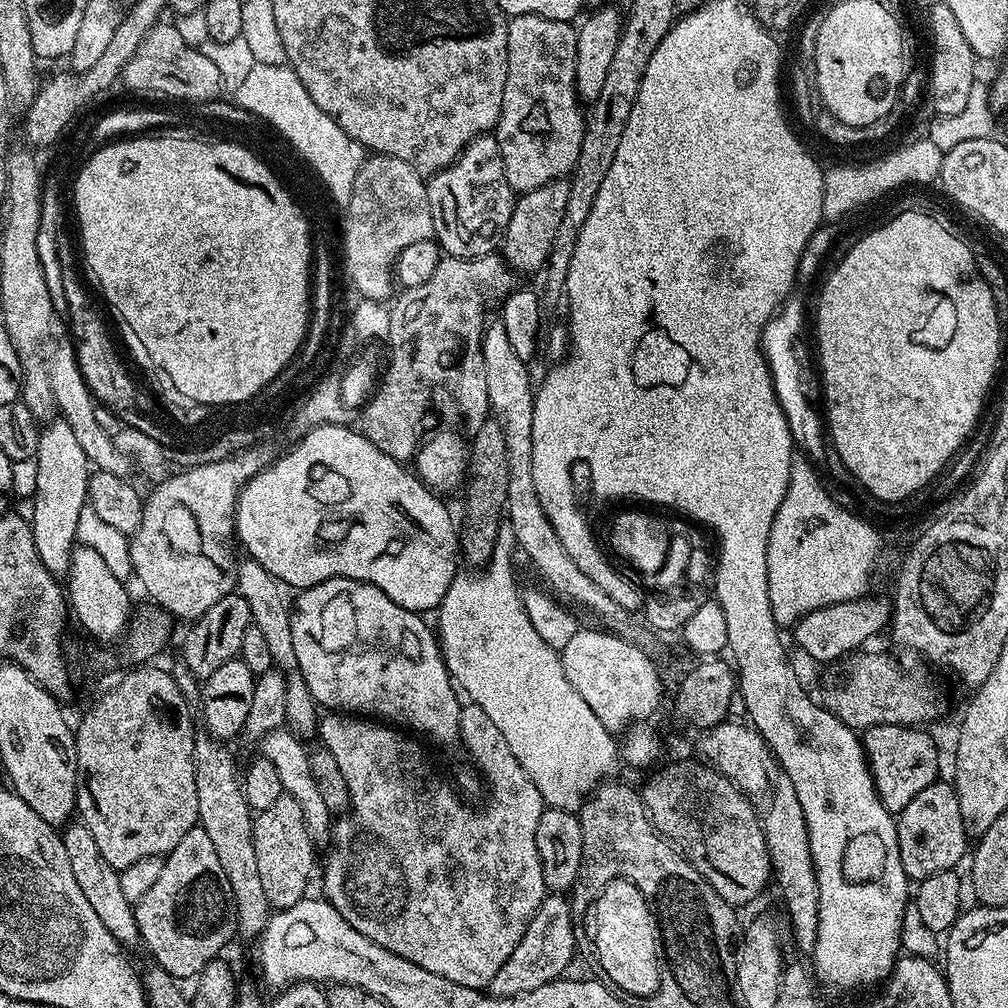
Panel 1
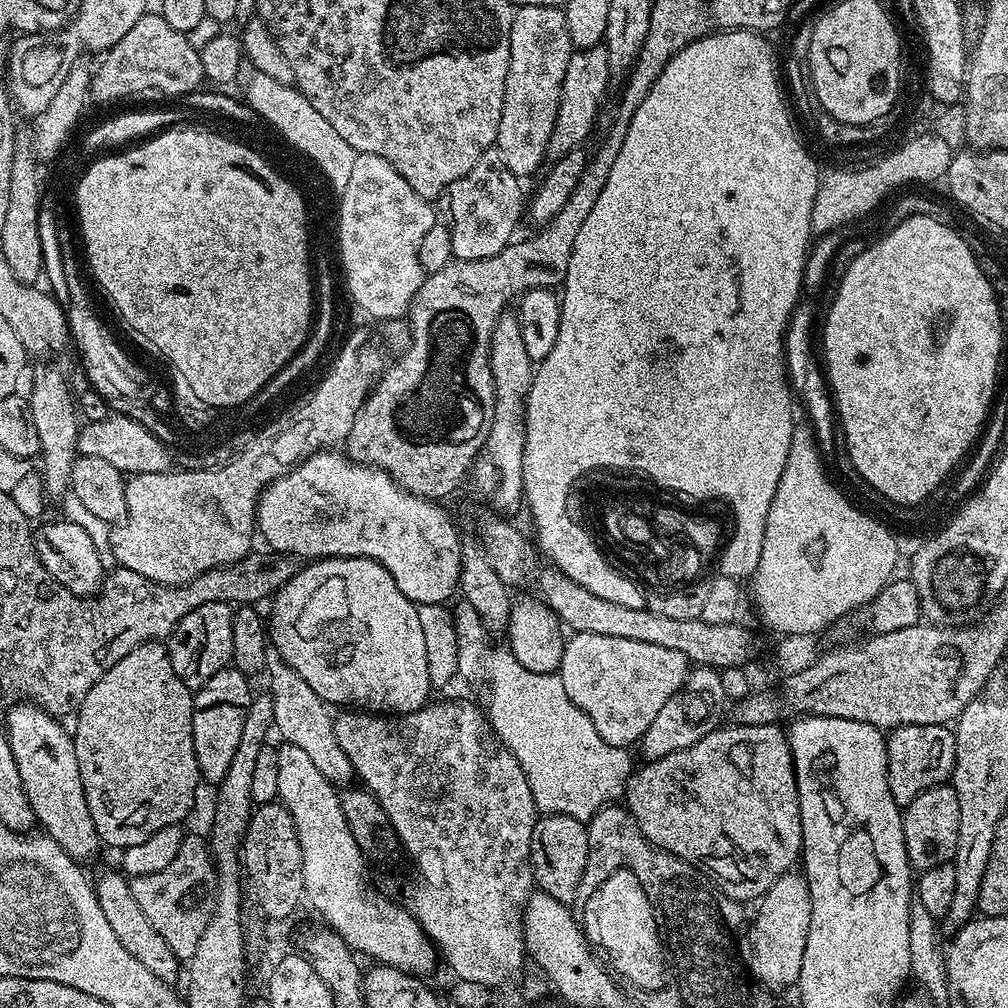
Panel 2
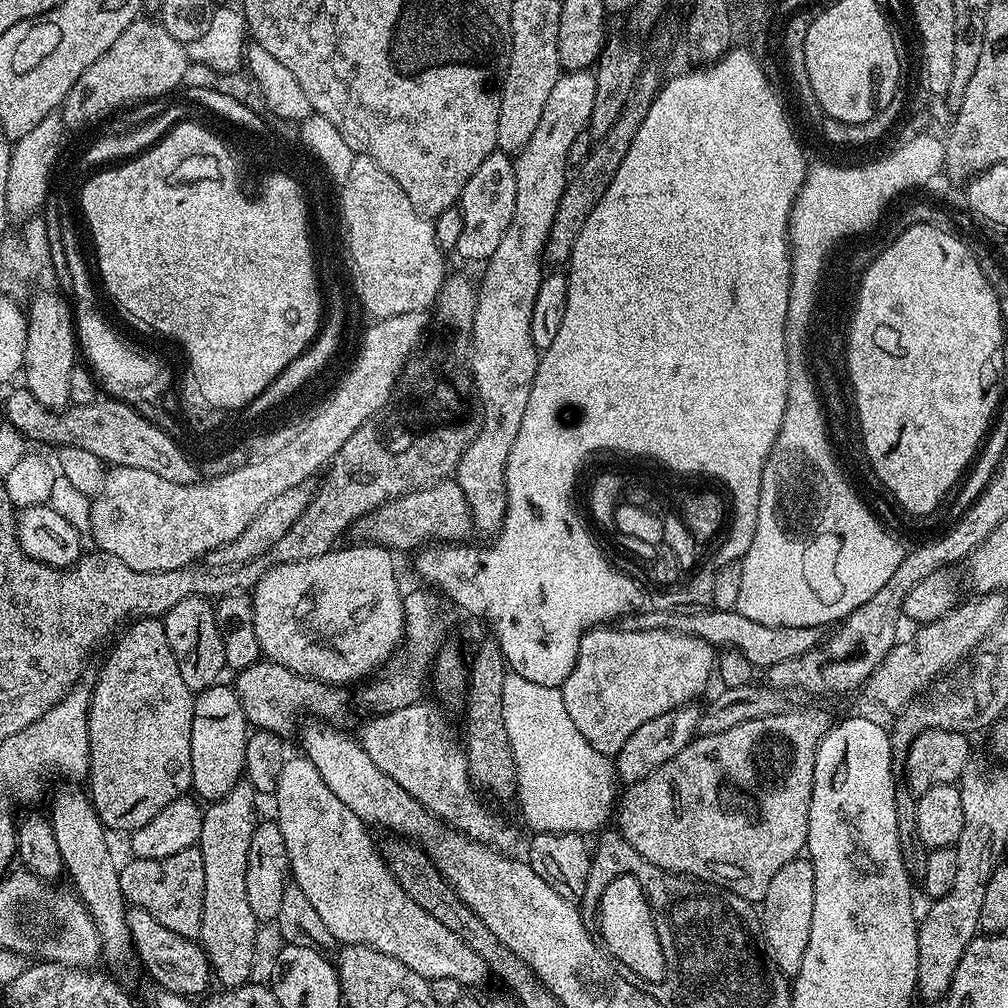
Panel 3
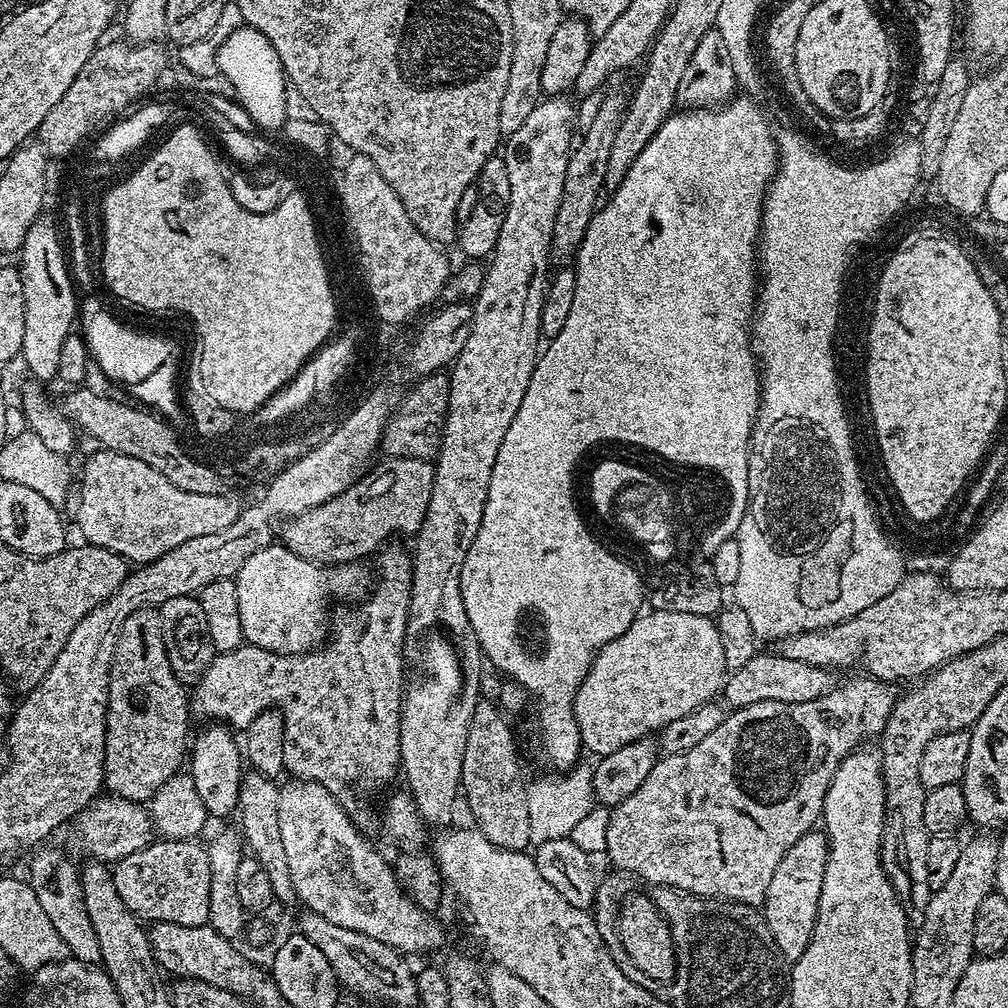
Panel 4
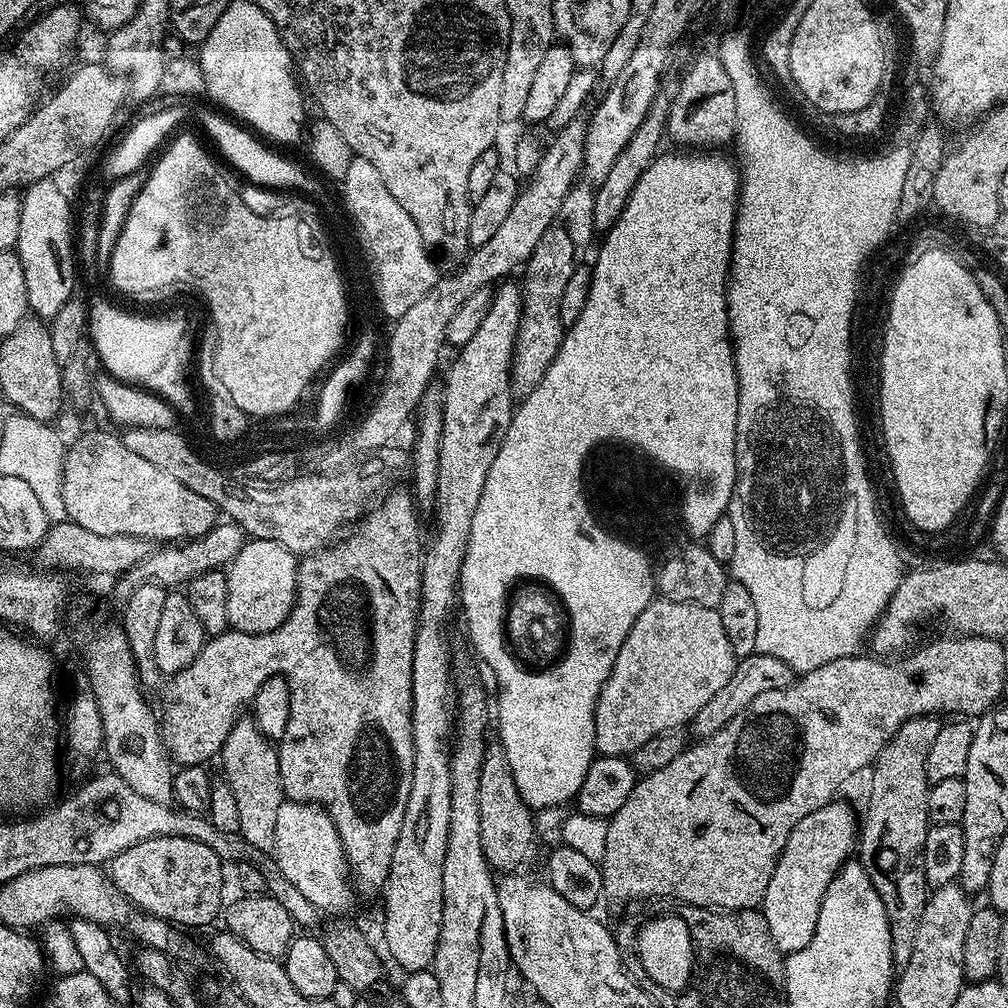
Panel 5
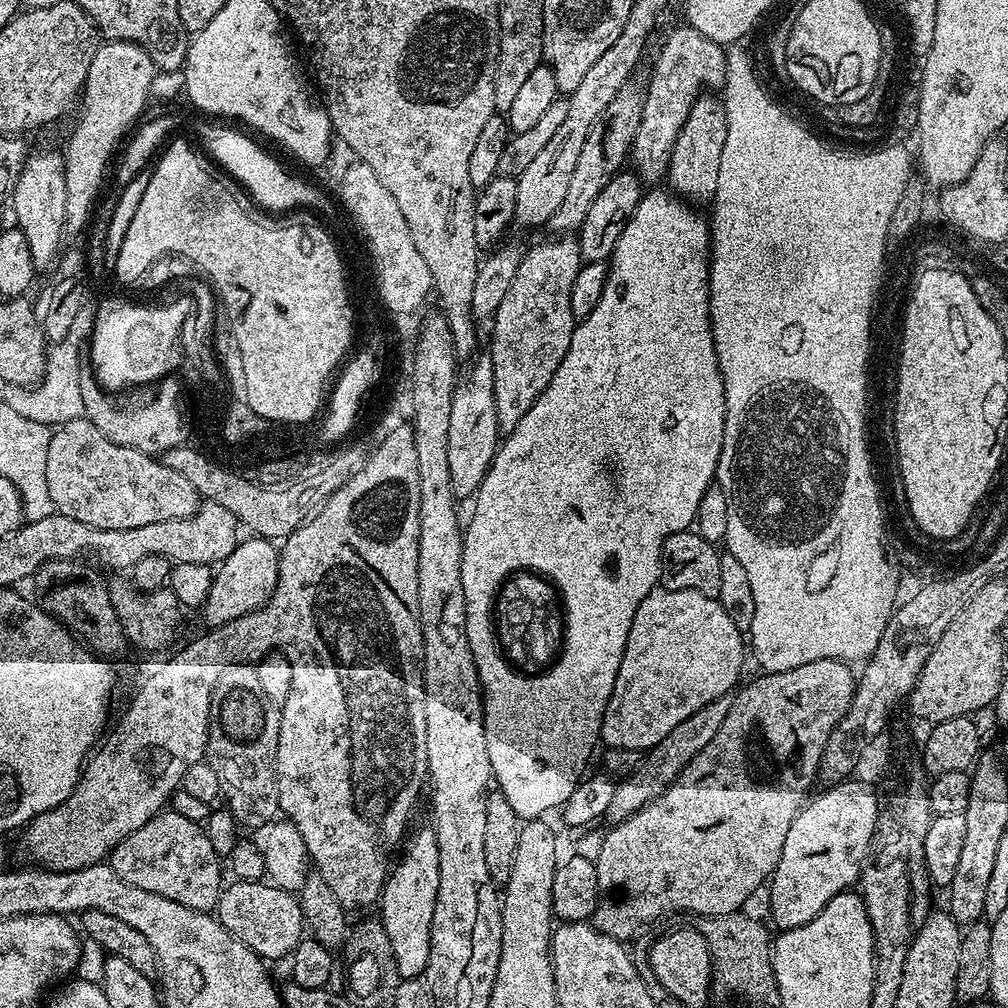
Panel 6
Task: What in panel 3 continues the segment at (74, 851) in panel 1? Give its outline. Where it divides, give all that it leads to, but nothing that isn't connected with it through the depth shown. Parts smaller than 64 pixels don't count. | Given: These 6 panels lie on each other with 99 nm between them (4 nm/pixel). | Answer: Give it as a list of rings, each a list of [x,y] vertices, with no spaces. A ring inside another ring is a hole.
[[[129,907],[128,925],[132,950],[138,959],[138,964],[140,960],[141,966],[160,983],[159,987],[163,991],[189,998],[196,998],[199,992],[209,991],[207,990],[208,980],[210,984],[208,955],[195,939],[182,934],[174,934],[174,930],[166,930],[162,922],[150,918],[150,914],[146,914],[146,910],[141,908]]]

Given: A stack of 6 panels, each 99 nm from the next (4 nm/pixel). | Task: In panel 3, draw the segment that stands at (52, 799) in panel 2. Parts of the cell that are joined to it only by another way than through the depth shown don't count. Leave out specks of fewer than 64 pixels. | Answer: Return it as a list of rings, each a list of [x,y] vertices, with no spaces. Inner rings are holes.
[[[64,786],[56,792],[52,800],[50,819],[58,850],[62,854],[67,879],[72,879],[71,887],[86,906],[86,910],[96,922],[100,931],[100,950],[103,959],[112,964],[128,964],[134,960],[130,926],[128,925],[129,903],[122,894],[120,868],[112,857],[112,848],[108,845],[109,833],[104,823],[96,816],[96,811],[87,791],[76,786]]]

